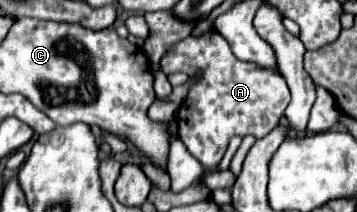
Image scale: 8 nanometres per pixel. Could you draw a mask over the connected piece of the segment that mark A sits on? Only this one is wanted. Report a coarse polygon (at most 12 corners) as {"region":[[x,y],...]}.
{"region":[[215,29],[171,45],[197,75],[179,139],[217,171],[233,135],[261,139],[289,103],[283,75],[235,59]]}

